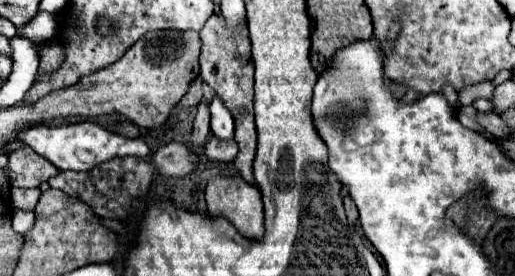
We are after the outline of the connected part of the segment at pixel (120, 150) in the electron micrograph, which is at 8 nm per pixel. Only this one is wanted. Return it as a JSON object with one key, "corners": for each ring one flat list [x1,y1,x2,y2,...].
{"corners":[[82,121,74,125,34,125,34,127,28,127,26,131,20,131,20,135,16,135,16,141,32,147,36,153,40,153,50,163,54,163,58,169,72,169,72,171,88,171,114,157,124,157,124,155,148,157,150,155,150,149,144,139,140,137,128,139,128,137,116,135,92,121]]}

